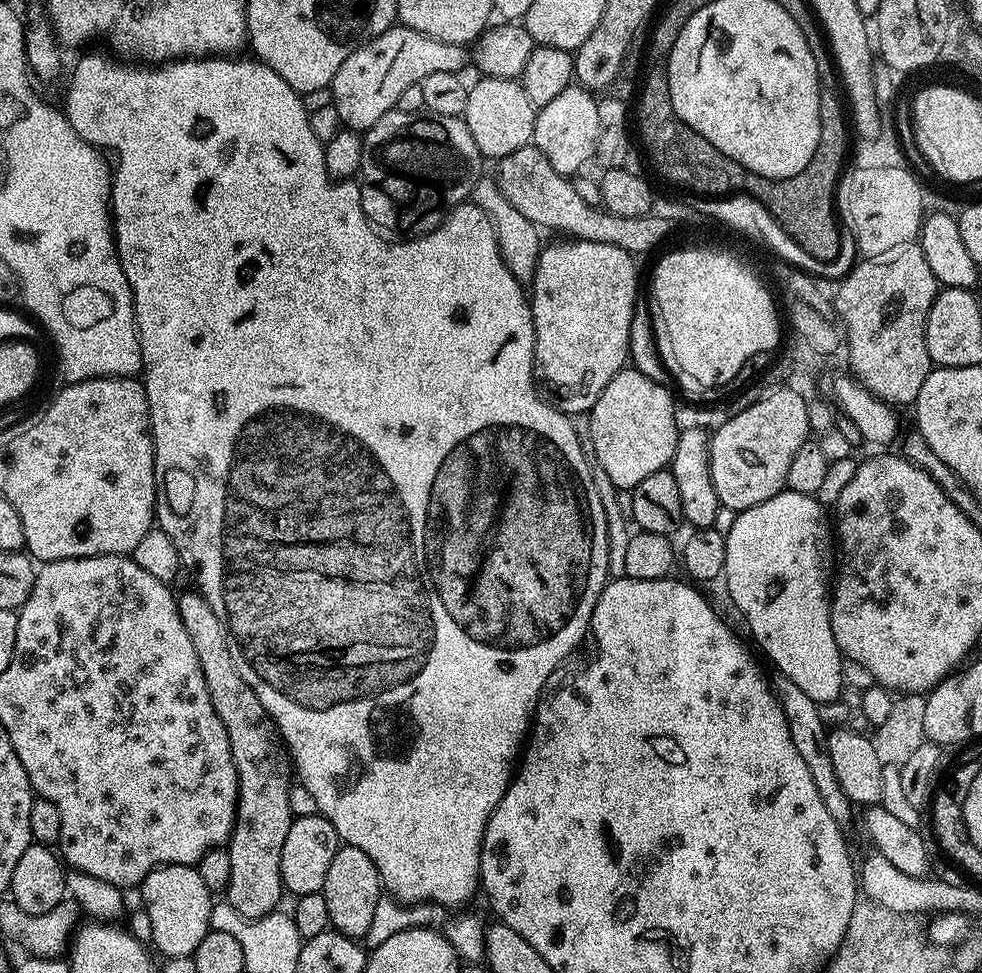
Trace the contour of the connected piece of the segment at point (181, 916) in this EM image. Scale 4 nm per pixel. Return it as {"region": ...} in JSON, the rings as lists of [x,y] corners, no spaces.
{"region":[[[162,864],[138,885],[144,899],[144,912],[148,915],[148,928],[152,931],[155,951],[161,957],[191,956],[198,950],[198,942],[210,931],[210,910],[214,894],[202,882],[199,867],[190,864]]]}

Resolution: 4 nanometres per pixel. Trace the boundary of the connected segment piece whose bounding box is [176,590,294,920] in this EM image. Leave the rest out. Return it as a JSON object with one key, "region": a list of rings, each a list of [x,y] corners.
{"region":[[[191,591],[176,596],[178,614],[182,618],[182,626],[186,626],[186,634],[190,634],[194,654],[198,654],[198,666],[202,666],[202,678],[206,678],[206,690],[210,694],[210,702],[214,702],[214,710],[218,718],[222,718],[222,726],[226,726],[238,776],[236,824],[232,827],[232,835],[226,845],[230,854],[230,882],[226,903],[234,906],[238,914],[253,920],[277,911],[281,907],[280,895],[285,895],[286,892],[280,867],[282,866],[282,842],[286,842],[286,834],[290,834],[290,826],[294,819],[288,794],[290,787],[288,779],[293,779],[294,765],[284,741],[280,738],[276,723],[262,706],[258,694],[254,694],[254,690],[250,690],[242,674],[238,674],[236,663],[228,649],[228,635],[222,622],[218,622],[218,614],[214,614],[210,602],[206,602],[206,598],[200,595],[199,591]]]}

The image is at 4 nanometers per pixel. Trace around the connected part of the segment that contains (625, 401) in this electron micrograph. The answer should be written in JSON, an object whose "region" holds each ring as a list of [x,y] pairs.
{"region":[[[626,366],[602,390],[598,402],[587,413],[594,454],[617,490],[630,490],[642,478],[650,478],[650,474],[671,465],[678,435],[678,408],[676,412],[670,392],[632,366]]]}

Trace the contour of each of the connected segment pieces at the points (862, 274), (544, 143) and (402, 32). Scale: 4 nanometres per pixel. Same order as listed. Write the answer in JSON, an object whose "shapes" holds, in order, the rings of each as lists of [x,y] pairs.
{"shapes":[[[[916,242],[894,246],[894,250],[886,250],[886,254],[857,259],[848,275],[839,281],[834,312],[836,316],[840,315],[839,323],[846,337],[851,375],[879,400],[893,406],[915,405],[922,382],[926,382],[934,367],[926,350],[926,318],[941,287],[934,278],[934,270],[930,270],[926,262],[926,254],[922,254]]],[[[570,86],[562,90],[556,98],[546,102],[536,113],[532,143],[542,154],[546,154],[546,162],[558,170],[558,174],[572,178],[581,171],[587,160],[596,155],[596,139],[598,138],[598,106],[597,97],[586,88]]],[[[393,26],[378,34],[378,38],[365,42],[350,54],[350,58],[346,58],[346,62],[342,62],[342,66],[338,66],[338,74],[334,74],[330,85],[331,104],[338,110],[345,129],[367,130],[378,122],[378,118],[395,109],[406,86],[420,84],[429,74],[463,73],[464,63],[467,65],[469,60],[463,44],[438,42],[438,38],[430,38],[418,30]]]]}

